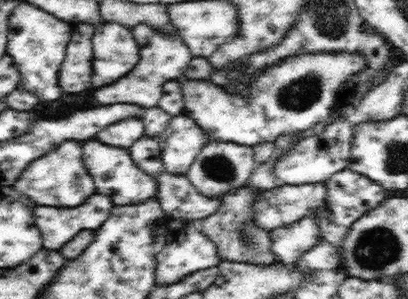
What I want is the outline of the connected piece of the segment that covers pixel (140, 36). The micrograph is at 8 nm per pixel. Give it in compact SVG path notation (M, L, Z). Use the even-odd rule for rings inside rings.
M138 24L132 30L132 35L142 51L140 63L134 67L134 71L130 71L126 77L118 79L116 83L96 89L94 97L100 105L112 105L112 103L130 103L130 105L140 105L140 107L158 105L158 99L162 95L162 85L168 79L176 79L182 75L189 66L190 59L193 58L190 48L183 42L178 32L162 33L159 29L151 28L149 24Z

